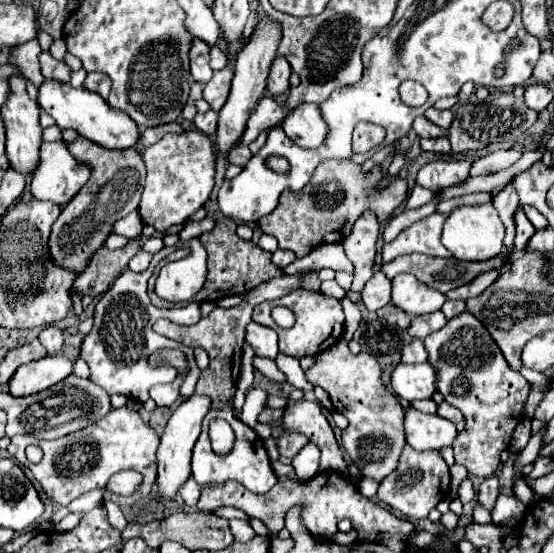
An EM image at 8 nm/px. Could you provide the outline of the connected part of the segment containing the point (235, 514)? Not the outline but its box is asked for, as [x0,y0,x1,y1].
[212,507,251,523]

